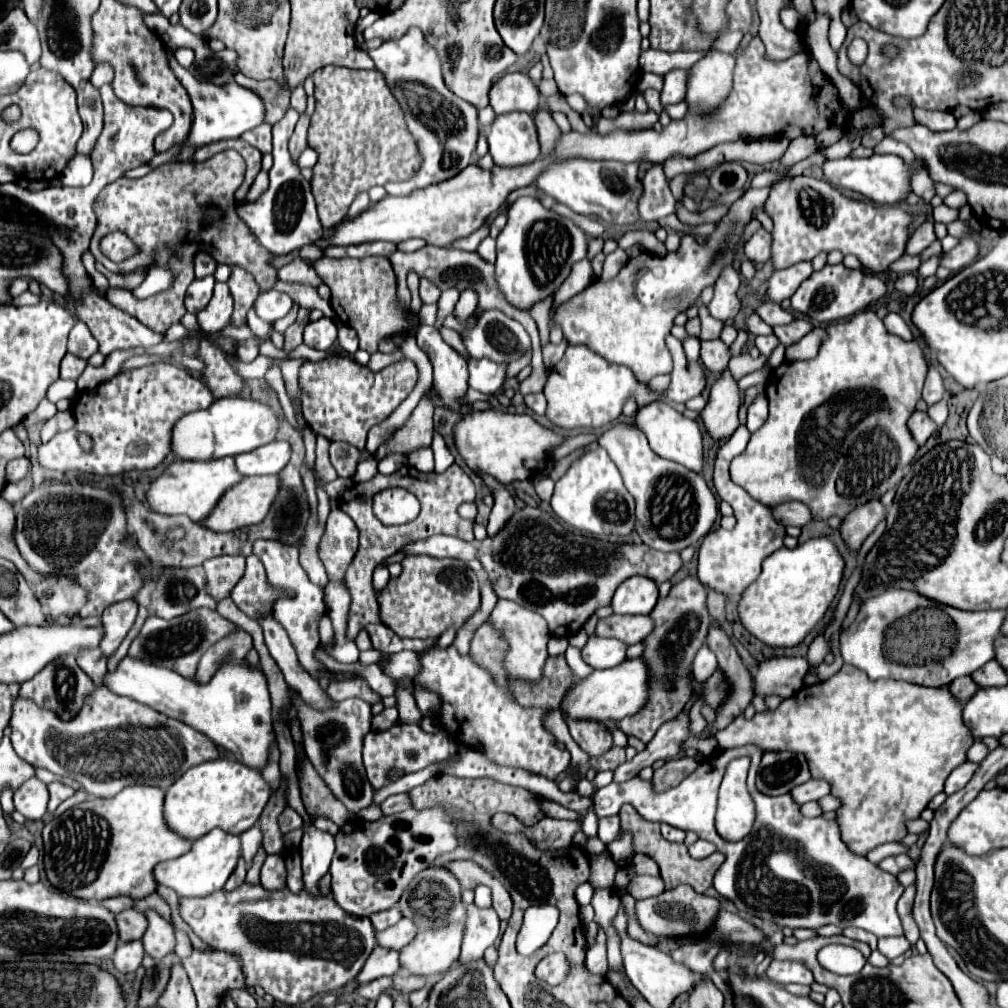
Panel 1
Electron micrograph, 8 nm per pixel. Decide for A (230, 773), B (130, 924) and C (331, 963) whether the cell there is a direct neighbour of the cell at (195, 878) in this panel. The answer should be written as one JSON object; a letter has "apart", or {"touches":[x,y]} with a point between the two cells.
{"A":{"touches":[215,828]},"B":"apart","C":{"touches":[200,896]}}

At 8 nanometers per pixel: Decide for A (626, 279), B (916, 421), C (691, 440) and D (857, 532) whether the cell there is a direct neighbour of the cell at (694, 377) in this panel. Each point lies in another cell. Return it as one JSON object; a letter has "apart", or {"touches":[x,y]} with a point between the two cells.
{"A":{"touches":[669,353]},"B":"apart","C":{"touches":[667,402]},"D":"apart"}

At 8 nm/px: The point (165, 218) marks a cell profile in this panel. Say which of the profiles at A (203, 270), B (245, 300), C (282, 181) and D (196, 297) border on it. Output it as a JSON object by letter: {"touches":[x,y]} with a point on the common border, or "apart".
{"A":{"touches":[202,252]},"B":{"touches":[251,273]},"C":{"touches":[252,233]},"D":{"touches":[185,296]}}

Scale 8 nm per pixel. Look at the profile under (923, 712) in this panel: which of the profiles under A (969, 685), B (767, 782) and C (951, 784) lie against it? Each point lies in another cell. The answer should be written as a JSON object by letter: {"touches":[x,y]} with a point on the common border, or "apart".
{"A":{"touches":[955,695]},"B":{"touches":[796,752]},"C":{"touches":[952,771]}}

